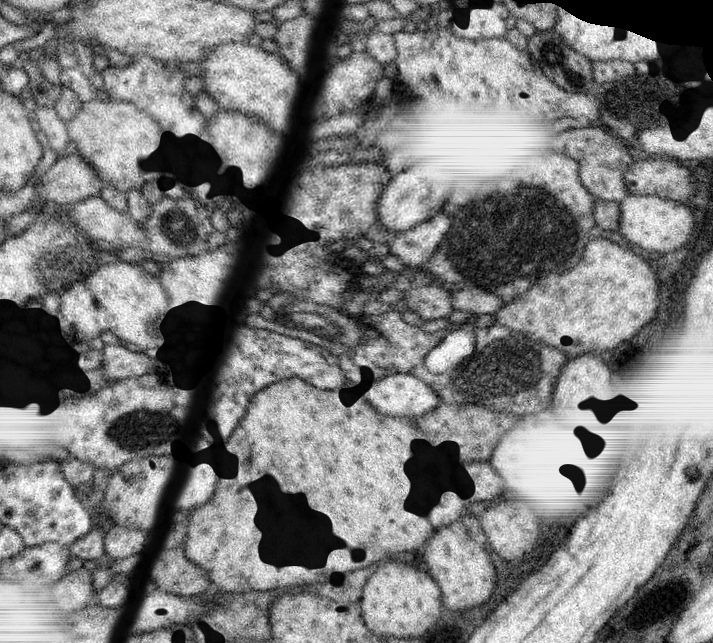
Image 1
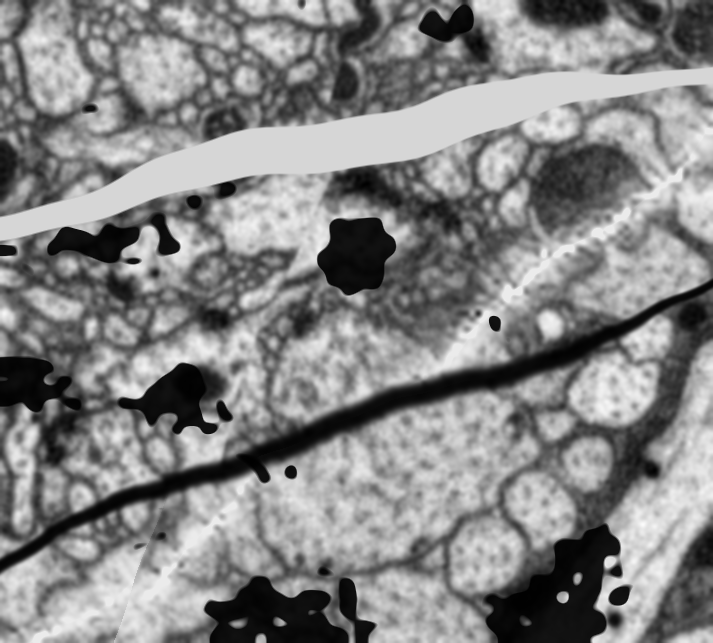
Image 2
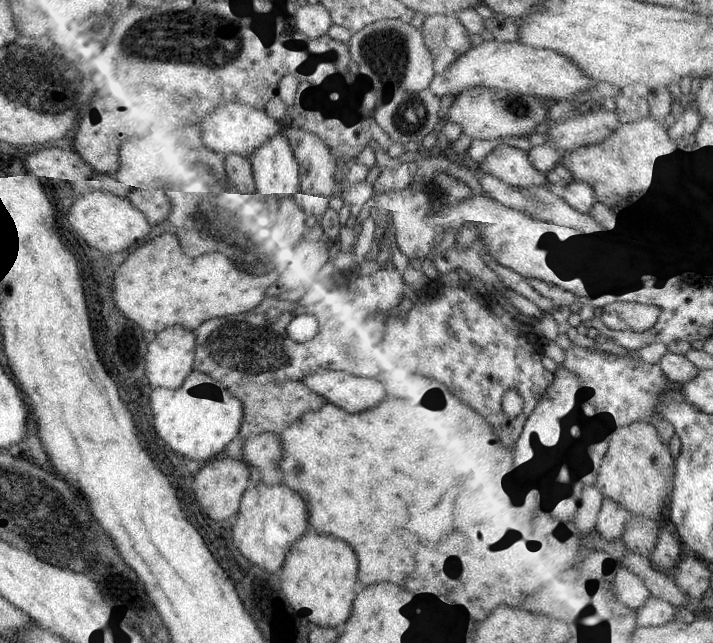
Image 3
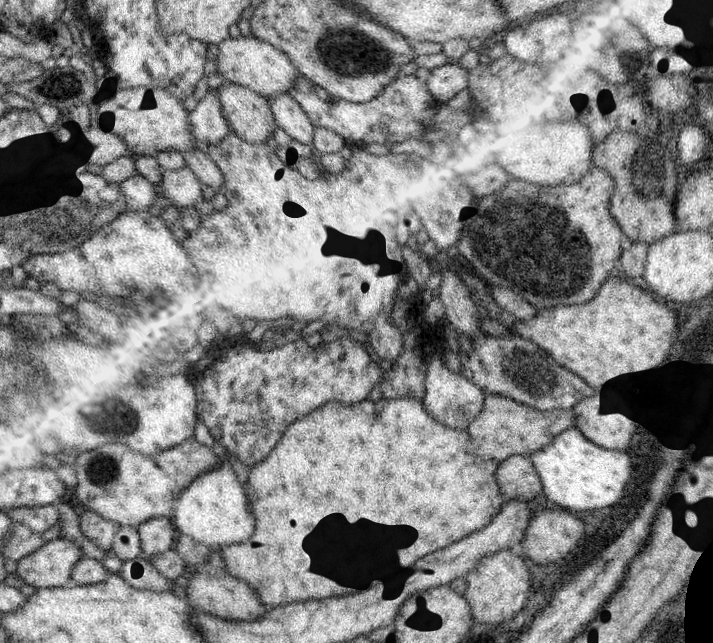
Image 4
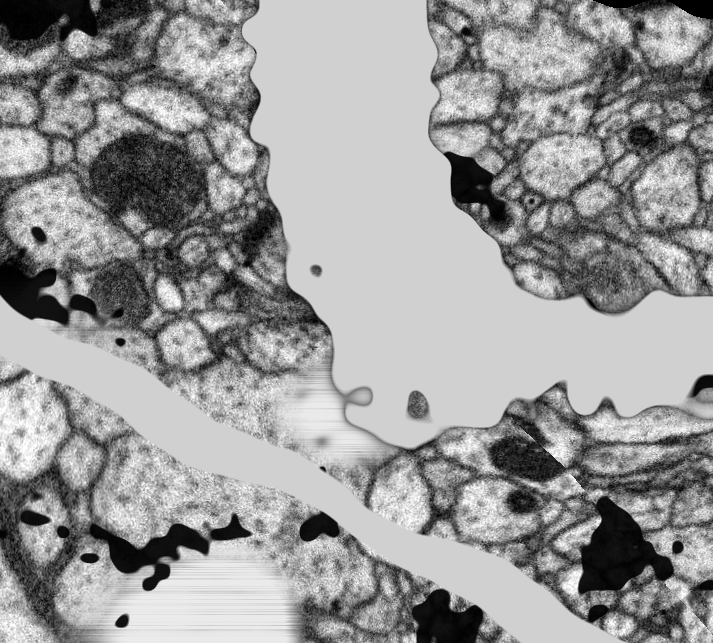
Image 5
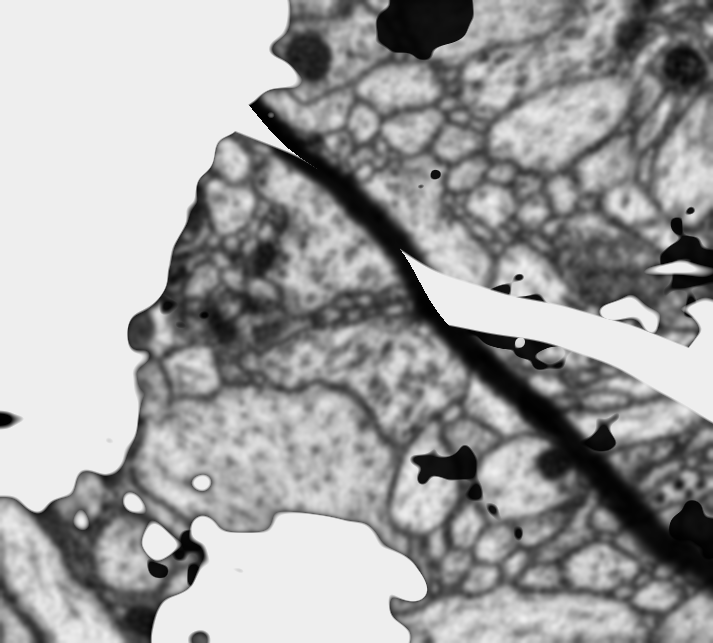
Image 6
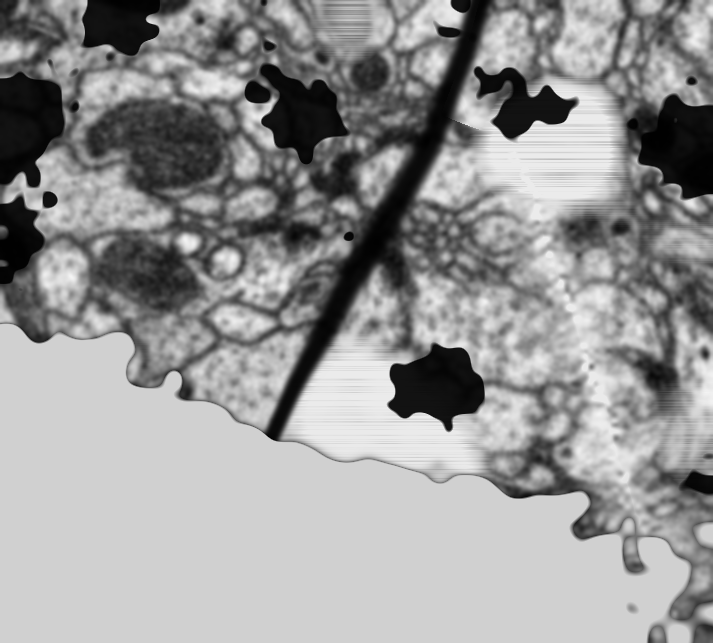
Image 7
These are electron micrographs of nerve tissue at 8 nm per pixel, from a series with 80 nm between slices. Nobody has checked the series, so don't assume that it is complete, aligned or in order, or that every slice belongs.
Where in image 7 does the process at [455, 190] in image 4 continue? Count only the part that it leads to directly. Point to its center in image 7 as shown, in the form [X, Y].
[249, 158]

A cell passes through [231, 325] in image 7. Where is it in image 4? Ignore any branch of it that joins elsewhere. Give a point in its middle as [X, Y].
[449, 399]

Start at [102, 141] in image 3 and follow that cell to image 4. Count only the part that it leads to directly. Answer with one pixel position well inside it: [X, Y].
[642, 199]

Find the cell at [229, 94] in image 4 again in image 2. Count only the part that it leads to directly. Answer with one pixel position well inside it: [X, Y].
[281, 42]

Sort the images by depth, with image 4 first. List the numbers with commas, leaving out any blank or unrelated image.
4, 6, 5, 1, 2, 7, 3

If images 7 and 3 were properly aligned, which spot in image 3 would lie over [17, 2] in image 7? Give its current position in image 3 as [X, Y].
[82, 83]

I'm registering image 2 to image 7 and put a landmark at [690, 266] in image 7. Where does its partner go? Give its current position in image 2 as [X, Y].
[22, 321]

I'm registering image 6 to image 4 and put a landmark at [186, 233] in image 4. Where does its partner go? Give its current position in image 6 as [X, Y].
[480, 248]

